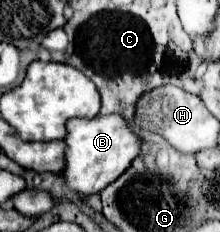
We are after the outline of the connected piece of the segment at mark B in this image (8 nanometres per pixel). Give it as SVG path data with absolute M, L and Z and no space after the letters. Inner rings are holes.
M105 114L95 118L71 118L67 122L67 150L65 160L67 166L63 170L65 182L71 190L81 196L97 194L111 182L115 182L139 156L141 138L127 126L125 118L119 114Z

